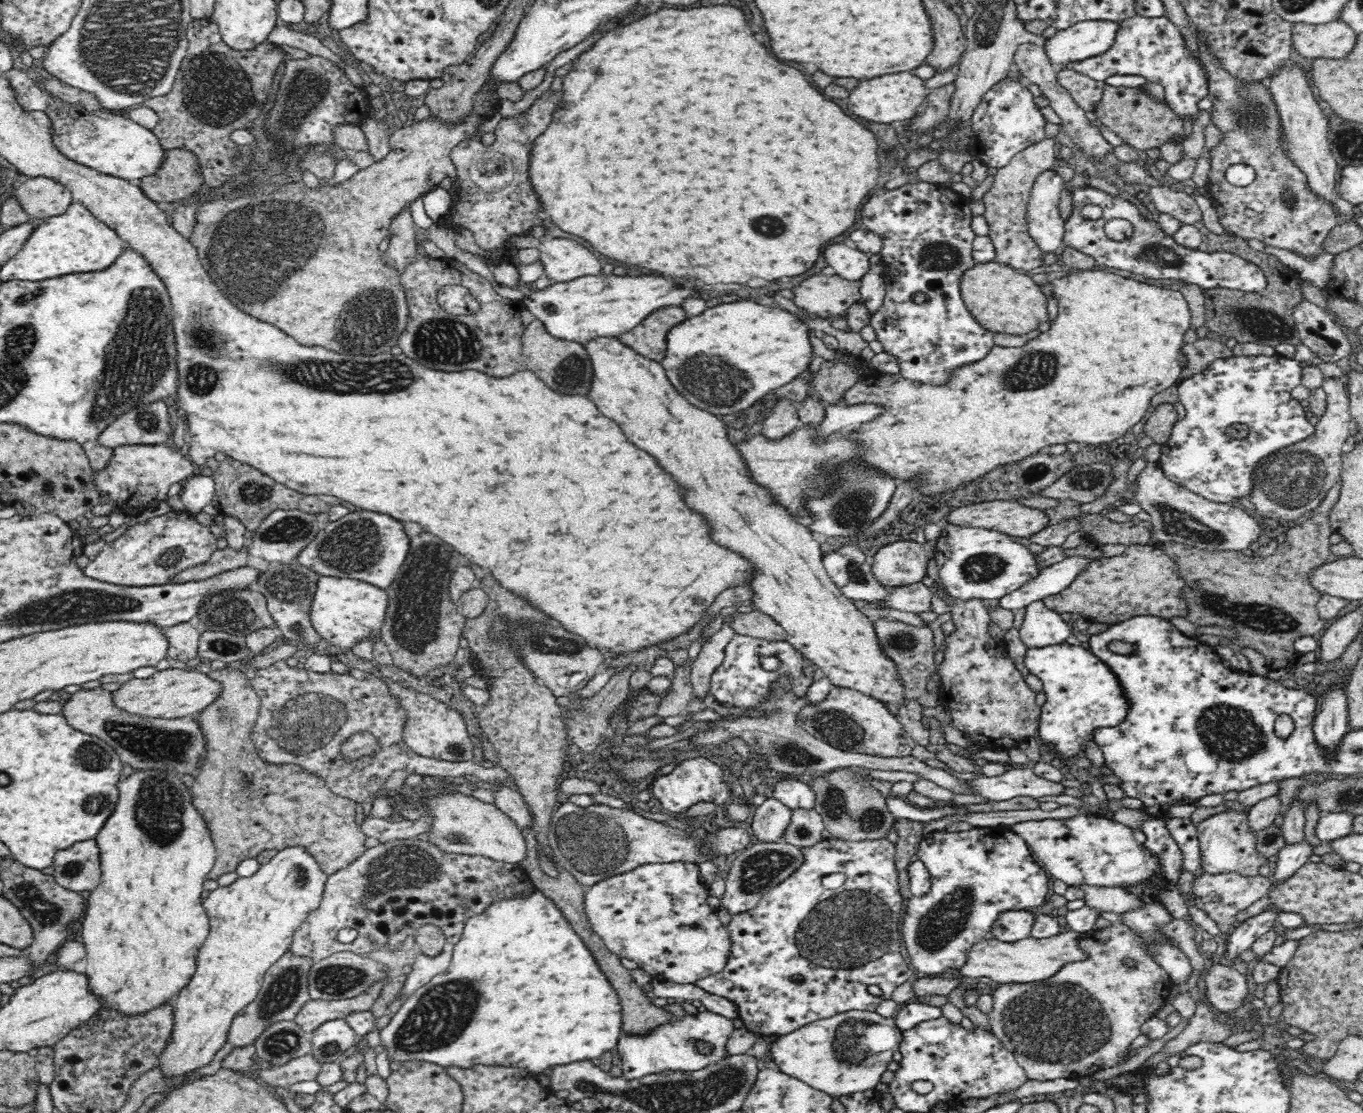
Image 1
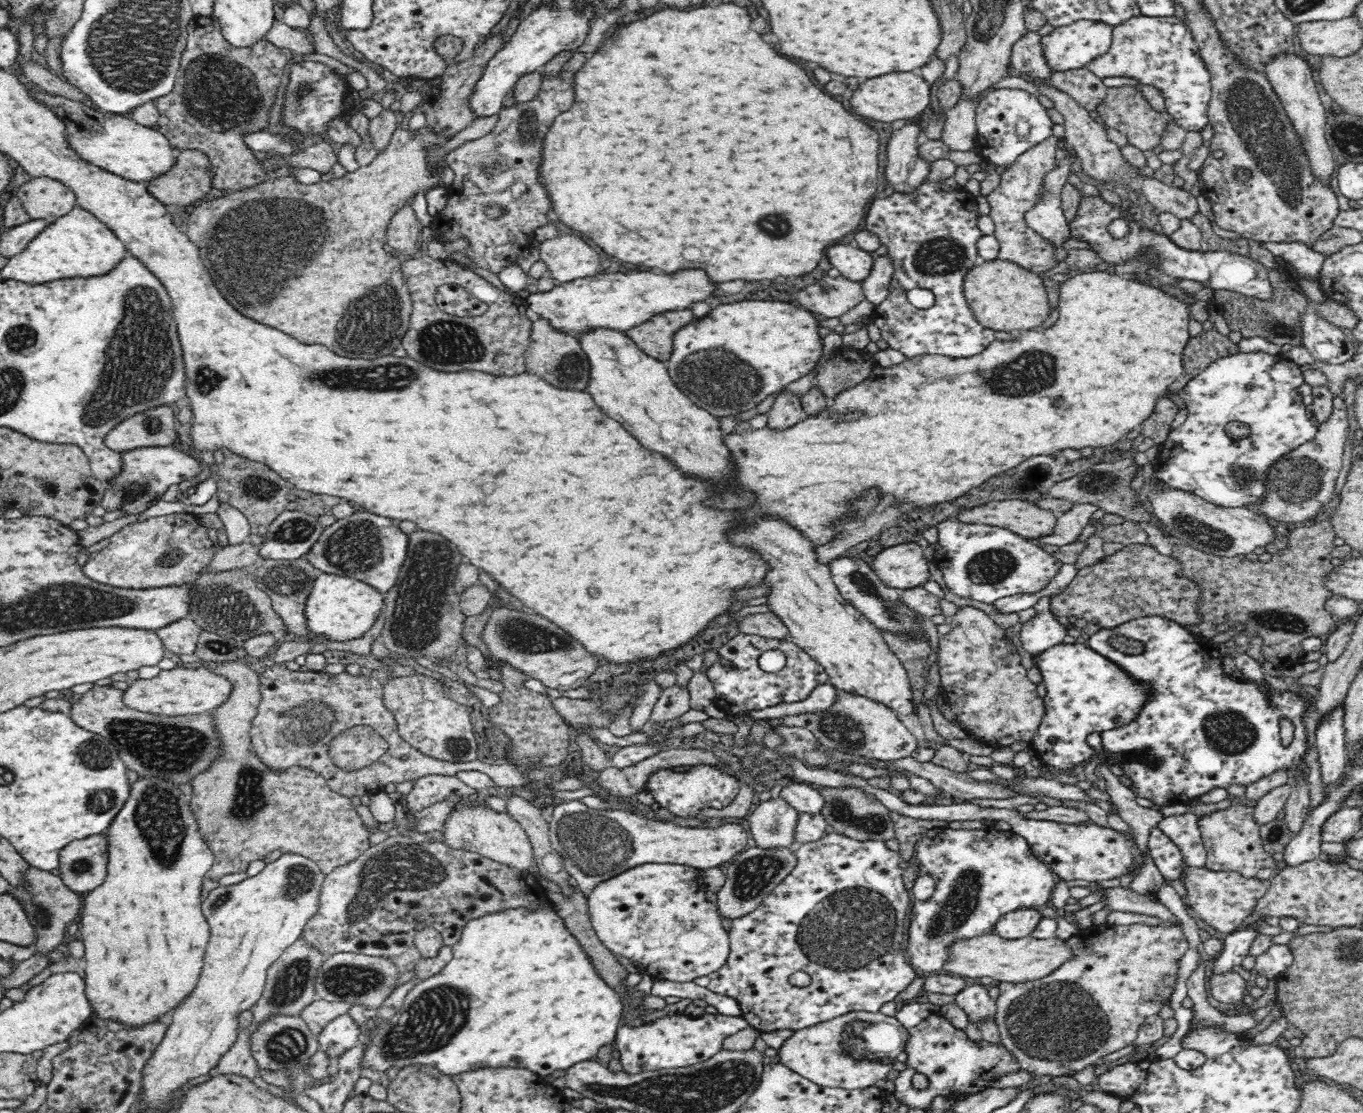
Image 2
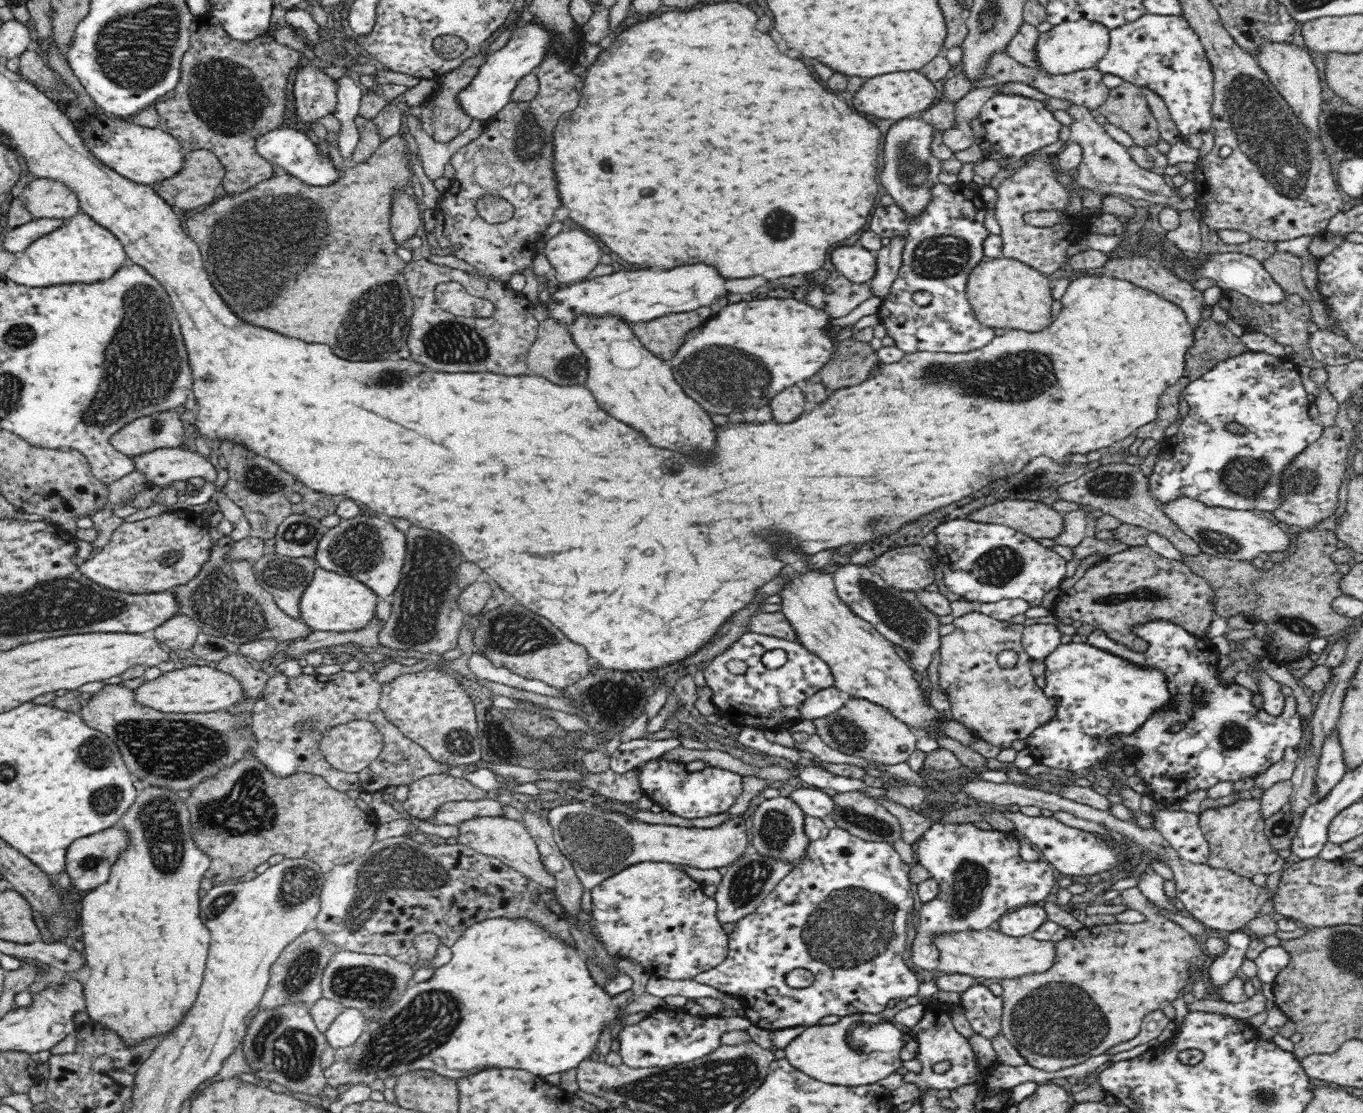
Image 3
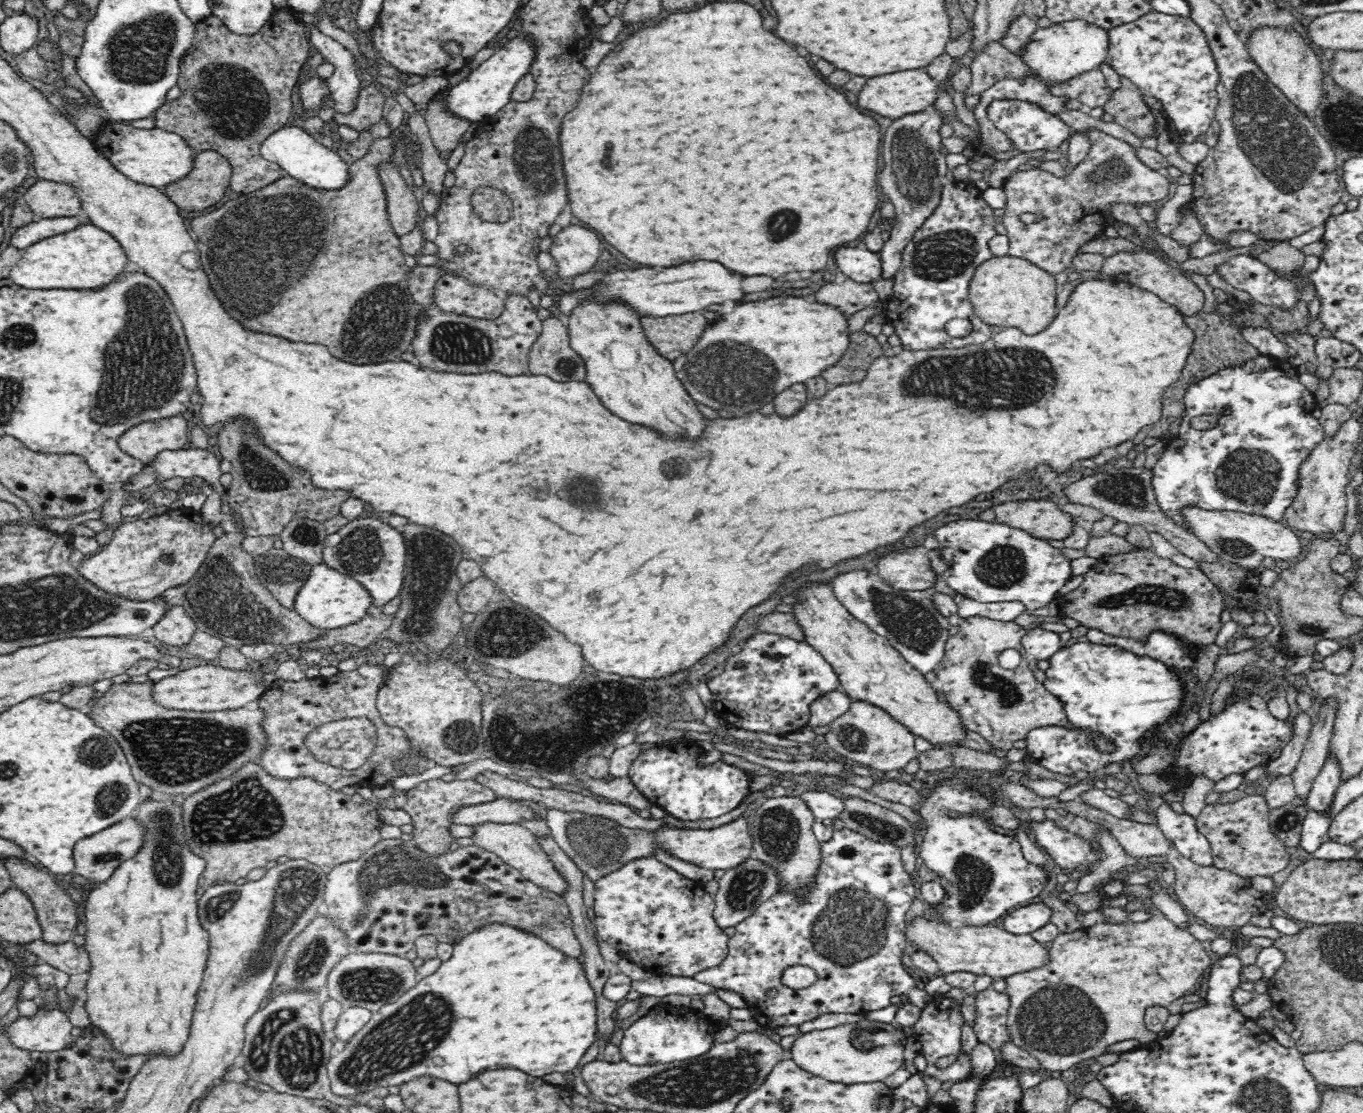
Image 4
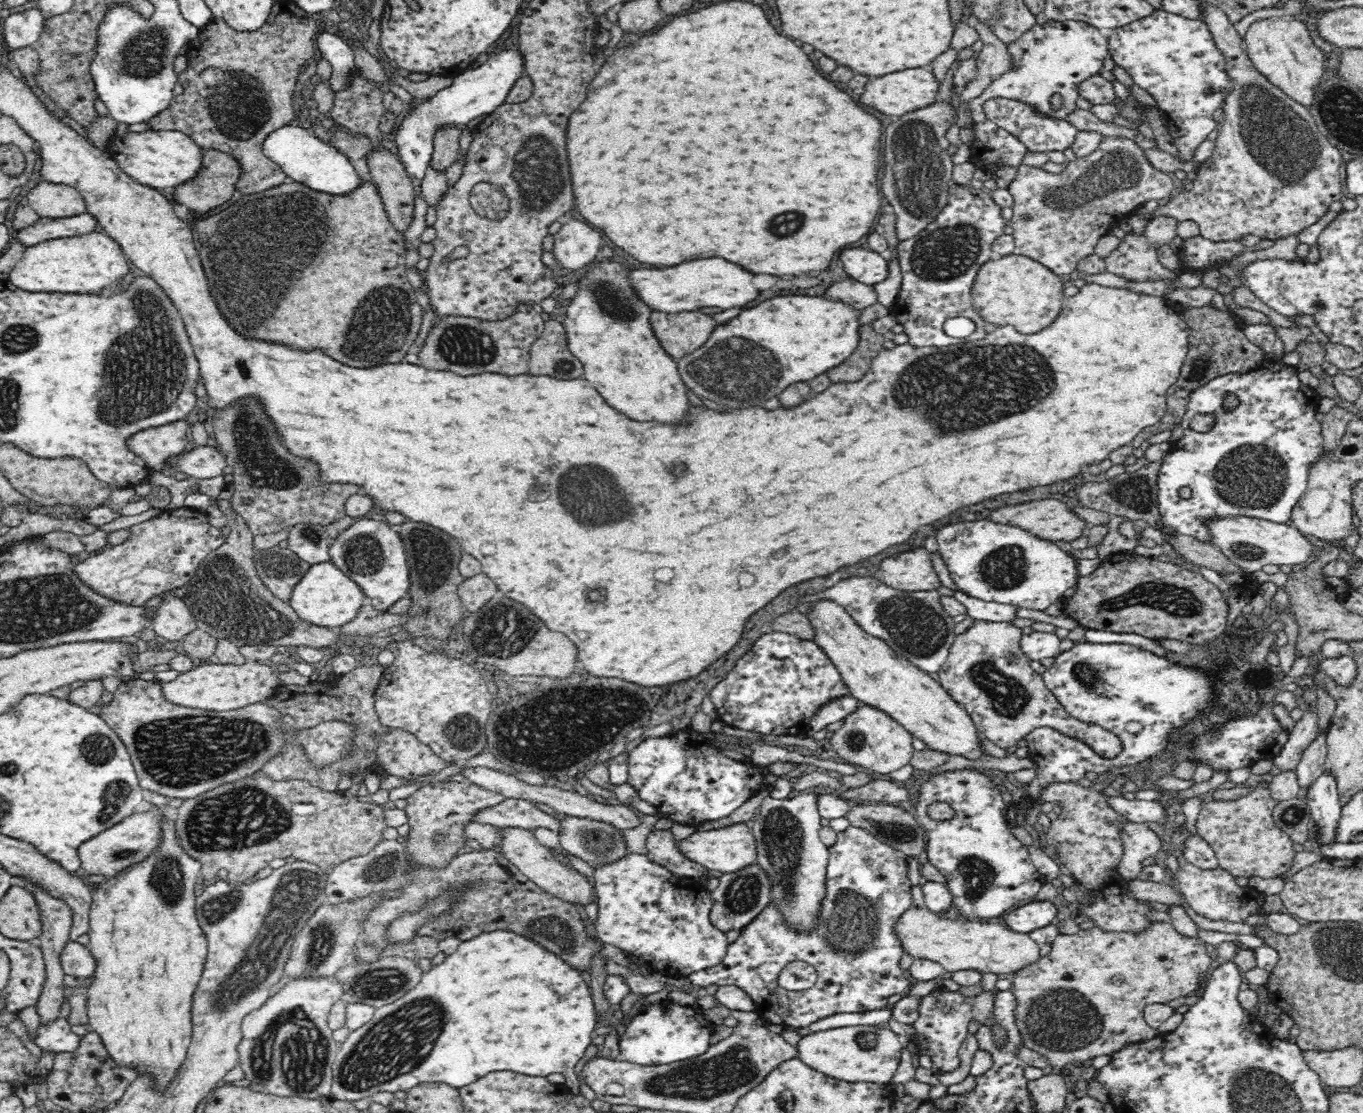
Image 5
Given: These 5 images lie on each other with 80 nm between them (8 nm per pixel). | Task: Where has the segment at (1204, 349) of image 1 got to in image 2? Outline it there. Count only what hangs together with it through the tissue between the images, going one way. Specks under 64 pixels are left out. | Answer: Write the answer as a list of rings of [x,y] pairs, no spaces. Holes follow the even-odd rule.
[[[1215,329],[1190,337],[1182,352],[1183,373],[1169,386],[1169,391],[1178,392],[1212,362],[1238,353],[1238,344],[1233,344]]]

